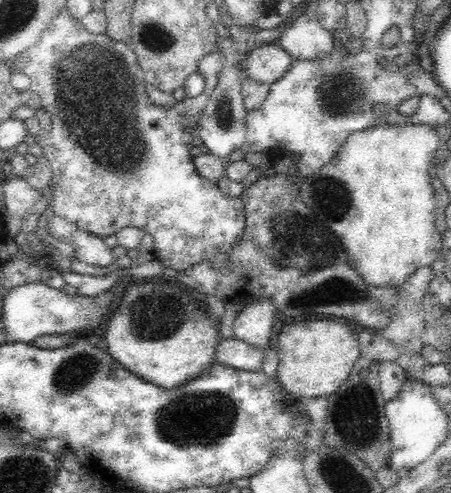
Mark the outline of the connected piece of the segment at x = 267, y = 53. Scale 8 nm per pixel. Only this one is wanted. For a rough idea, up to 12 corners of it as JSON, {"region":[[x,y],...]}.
{"region":[[268,42],[247,50],[249,80],[271,85],[293,59]]}

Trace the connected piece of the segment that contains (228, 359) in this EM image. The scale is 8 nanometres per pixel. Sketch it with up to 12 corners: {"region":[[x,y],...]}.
{"region":[[232,336],[220,338],[214,362],[237,369],[262,368],[266,350]]}

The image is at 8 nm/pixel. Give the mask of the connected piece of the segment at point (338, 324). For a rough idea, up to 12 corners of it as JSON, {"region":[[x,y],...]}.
{"region":[[310,320],[278,334],[278,380],[310,400],[357,368],[352,325]]}

